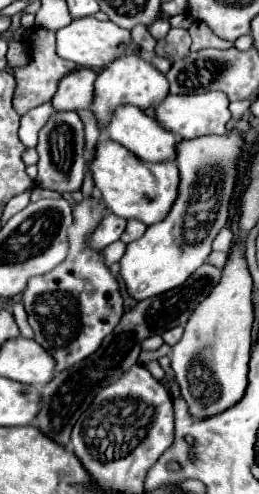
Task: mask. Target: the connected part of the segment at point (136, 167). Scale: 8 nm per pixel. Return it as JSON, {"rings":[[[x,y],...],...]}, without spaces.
{"rings":[[[112,139],[98,141],[92,157],[88,159],[88,171],[96,189],[102,193],[106,207],[124,219],[140,219],[146,225],[162,221],[170,211],[178,189],[178,167],[174,161],[148,163],[130,153],[126,147]]]}

